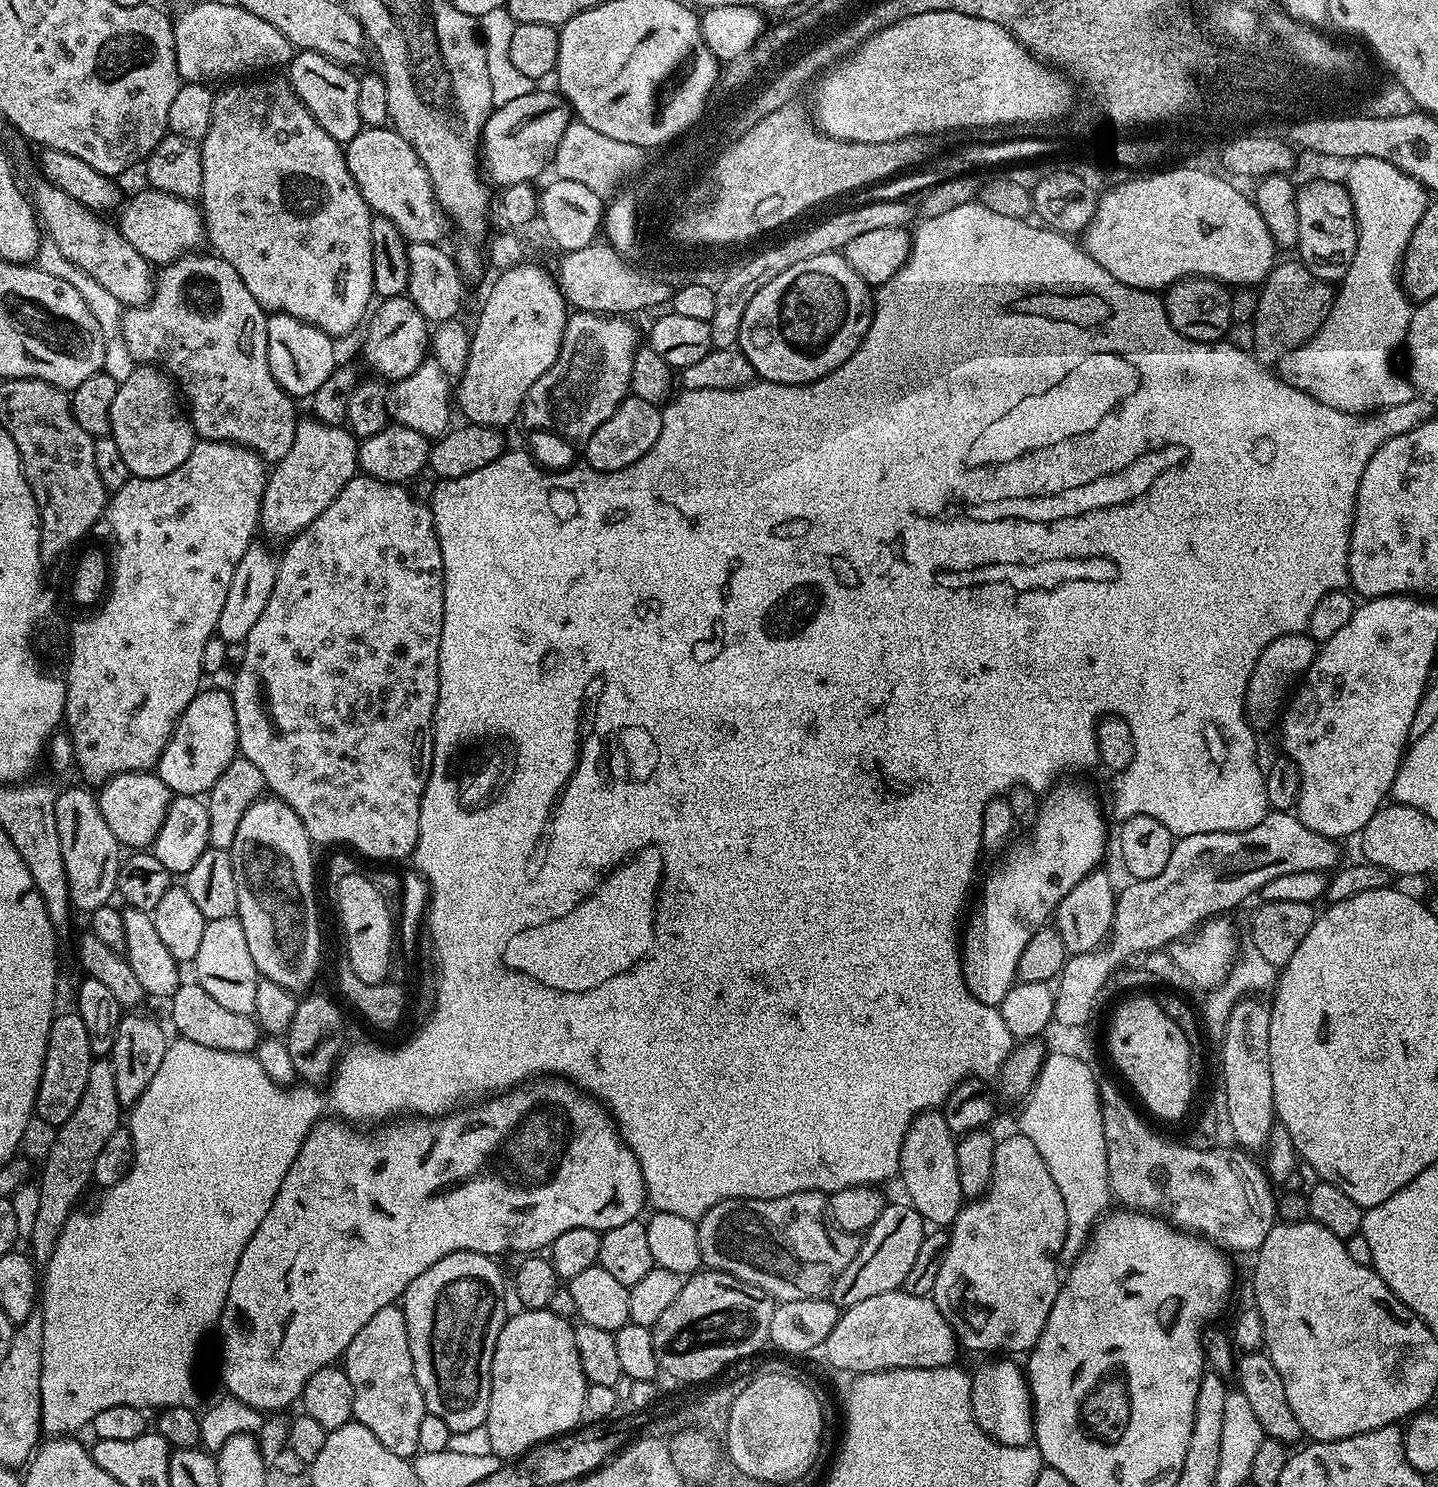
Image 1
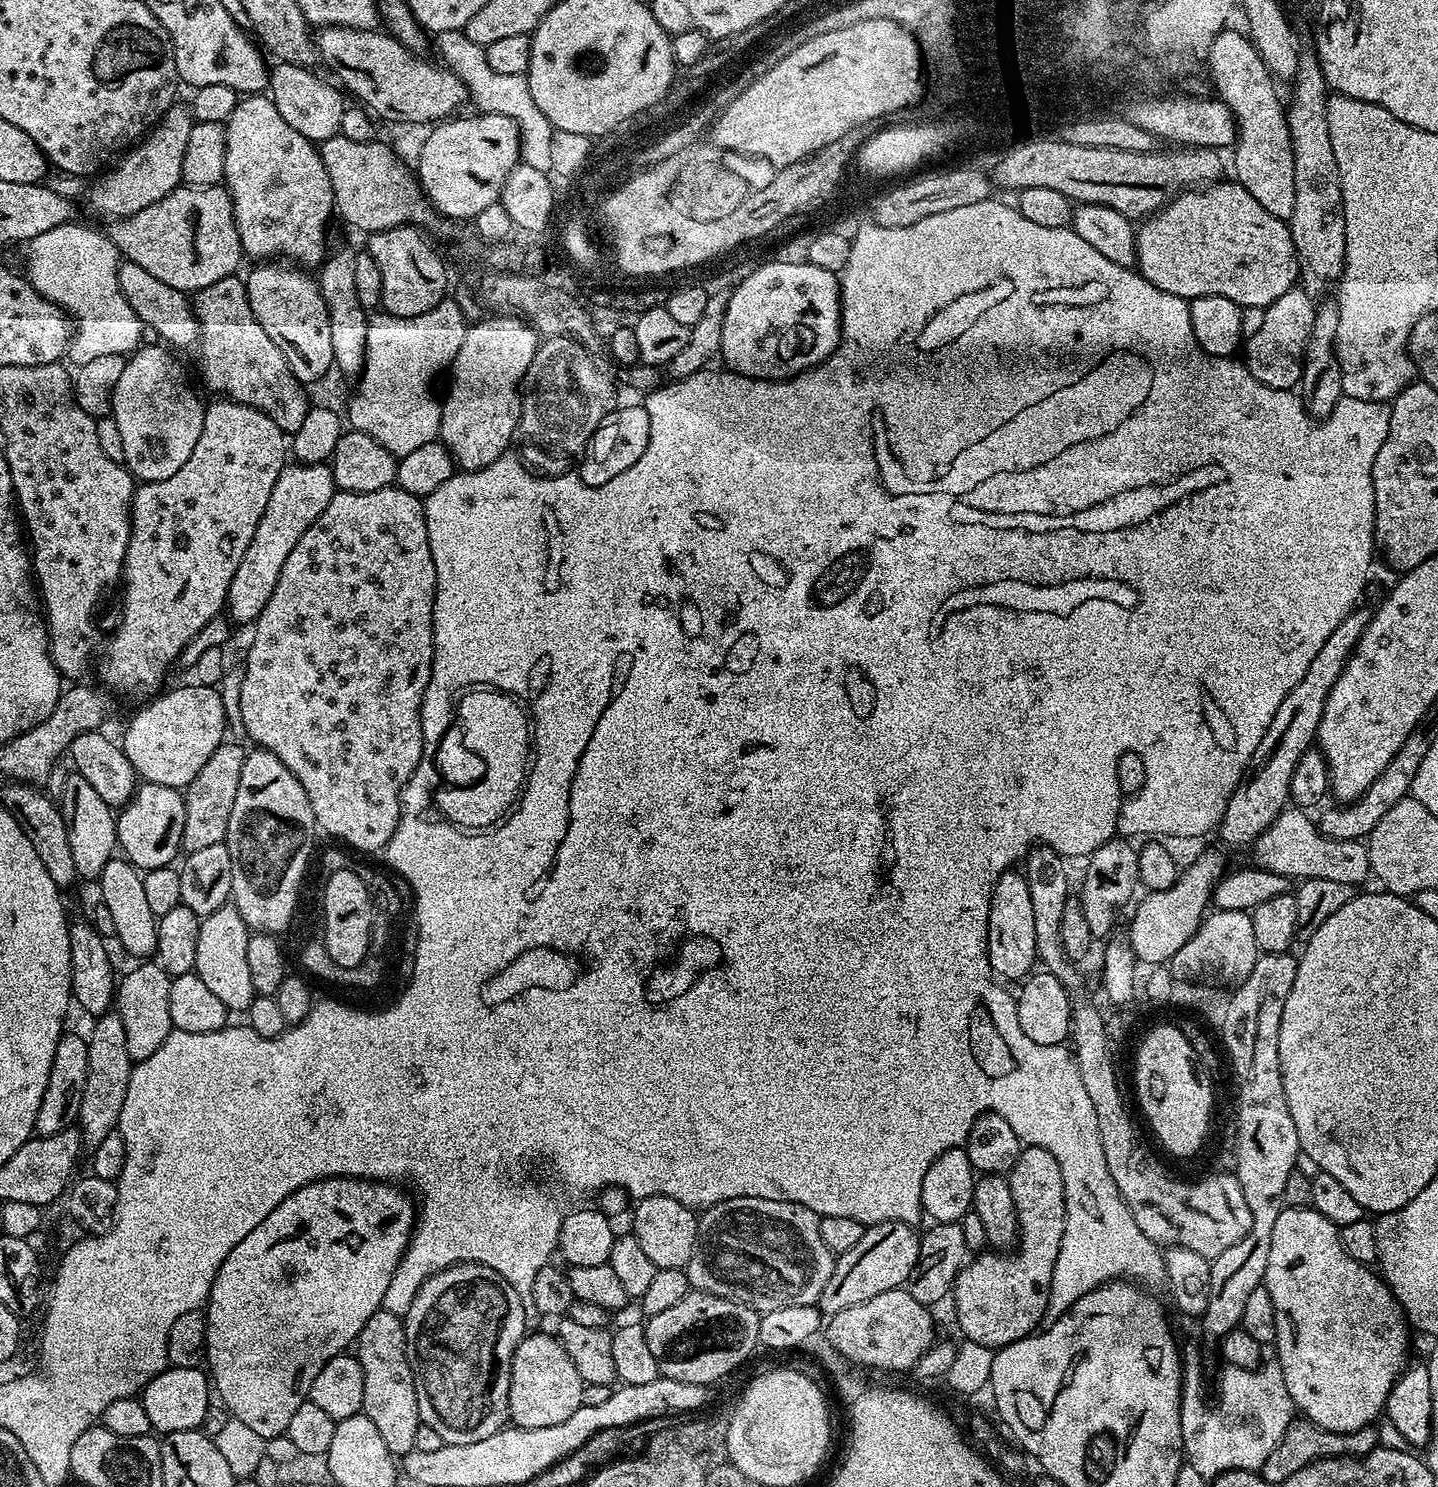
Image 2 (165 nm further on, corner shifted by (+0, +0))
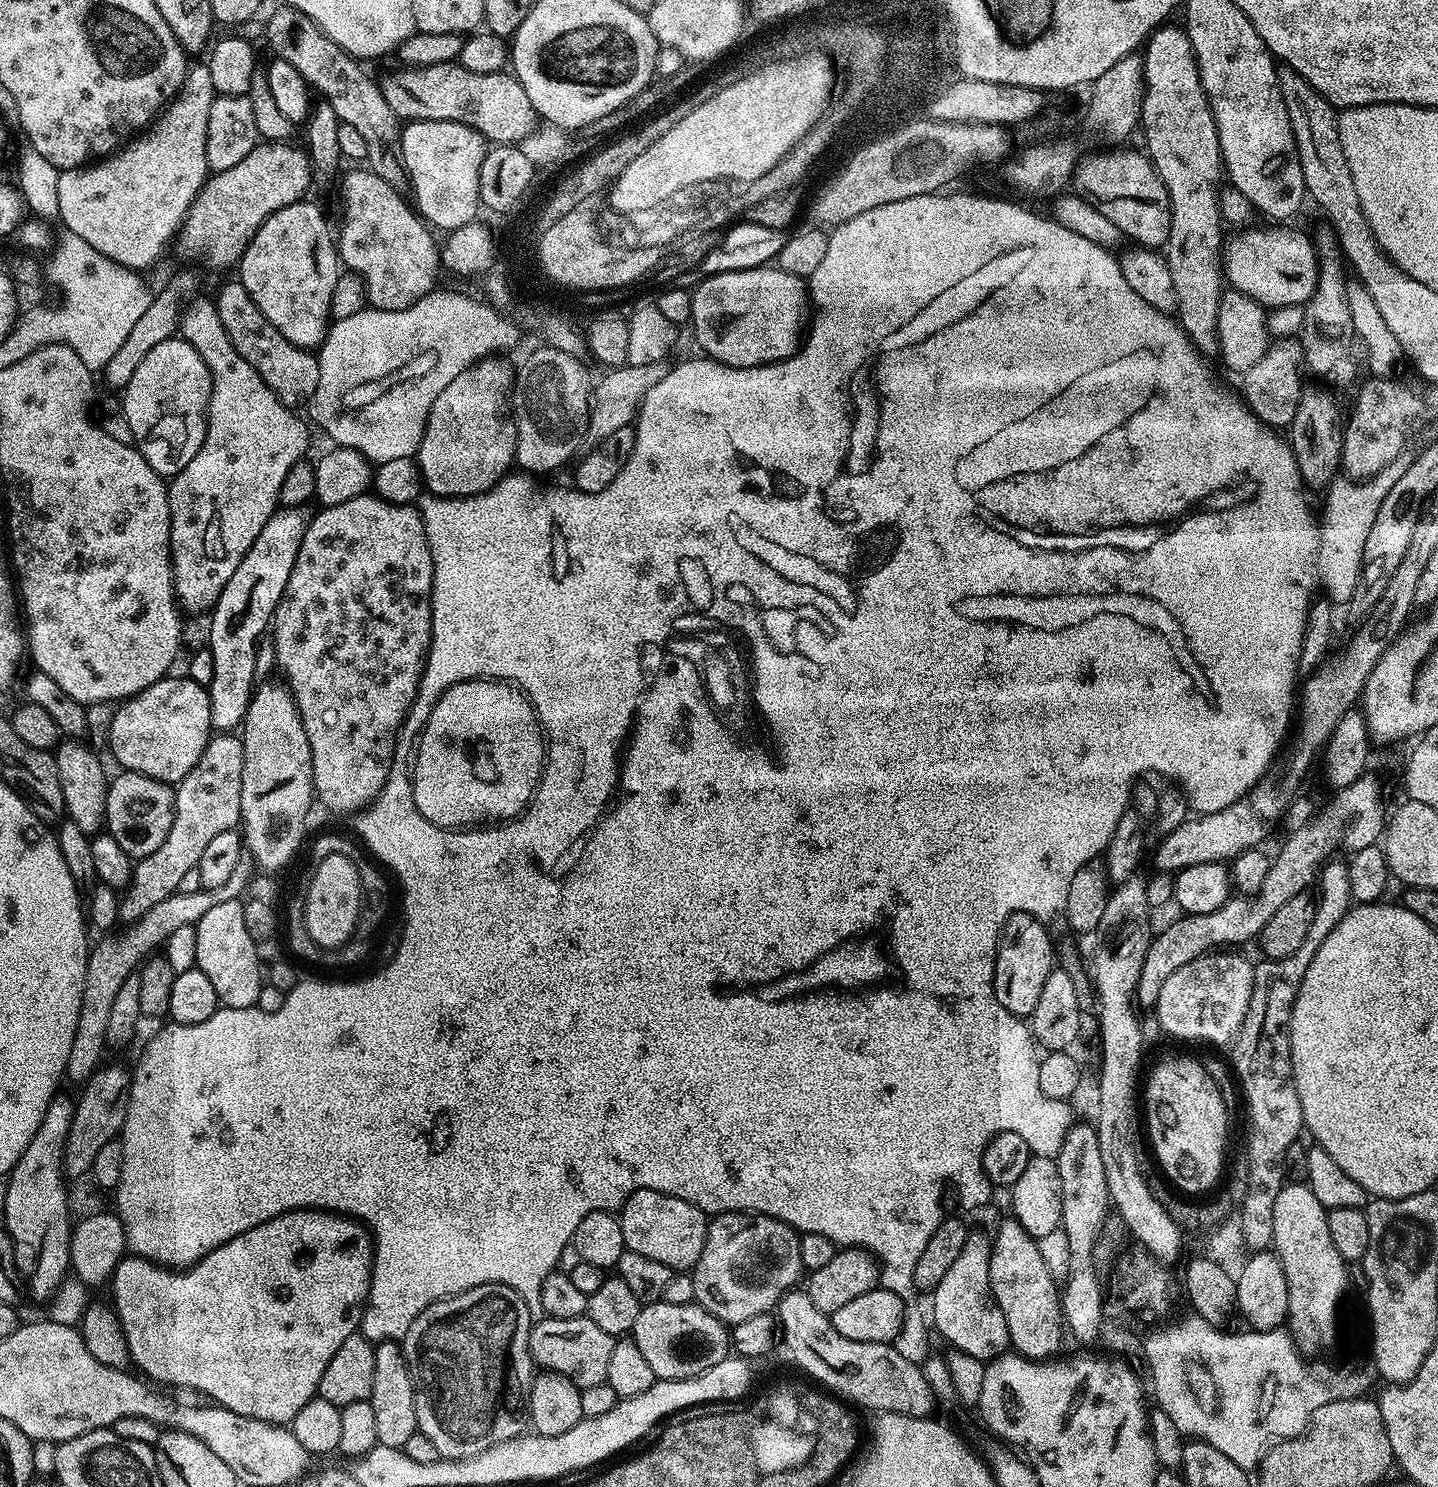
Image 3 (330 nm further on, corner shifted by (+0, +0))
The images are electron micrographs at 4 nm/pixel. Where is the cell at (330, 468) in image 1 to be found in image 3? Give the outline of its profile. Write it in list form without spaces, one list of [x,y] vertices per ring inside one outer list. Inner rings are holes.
[[[281,507],[269,518],[266,526],[262,526],[262,534],[258,534],[250,550],[246,550],[246,558],[238,562],[238,570],[234,570],[230,582],[226,582],[216,607],[211,609],[212,625],[208,628],[206,647],[214,658],[214,678],[206,687],[213,729],[236,730],[244,723],[257,683],[256,639],[269,631],[286,582],[290,582],[298,546],[302,546],[302,538],[308,529],[309,517],[302,513],[300,508]]]

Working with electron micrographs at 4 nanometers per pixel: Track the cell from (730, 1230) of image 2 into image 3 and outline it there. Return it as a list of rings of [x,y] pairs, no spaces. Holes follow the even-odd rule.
[[[738,1212],[713,1215],[708,1222],[702,1254],[690,1272],[694,1282],[695,1303],[729,1326],[746,1322],[746,1318],[754,1318],[763,1312],[771,1313],[779,1305],[780,1299],[799,1285],[796,1283],[799,1282],[800,1275],[801,1280],[805,1275],[806,1269],[800,1253],[800,1237],[801,1233],[795,1228],[773,1216]]]

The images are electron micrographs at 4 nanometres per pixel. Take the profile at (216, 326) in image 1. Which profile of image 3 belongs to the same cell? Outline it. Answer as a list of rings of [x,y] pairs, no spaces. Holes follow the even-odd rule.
[[[232,278],[229,284],[222,285],[220,293],[215,293],[214,299],[218,318],[222,318],[222,326],[226,326],[226,334],[234,350],[238,350],[238,354],[242,354],[242,358],[246,358],[246,362],[254,366],[254,370],[258,372],[262,382],[270,386],[272,393],[291,409],[295,409],[296,404],[303,400],[304,403],[311,401],[318,386],[319,359],[311,351],[296,348],[286,338],[282,338],[282,334],[278,334],[274,326],[270,326],[262,310],[254,306],[250,294],[246,294],[246,286],[242,286],[239,279]]]

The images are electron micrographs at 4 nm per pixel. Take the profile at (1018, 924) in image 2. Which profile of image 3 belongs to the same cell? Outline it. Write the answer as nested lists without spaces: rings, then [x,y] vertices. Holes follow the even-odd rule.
[[[1016,912],[1004,923],[997,941],[995,977],[992,979],[995,997],[1006,1010],[1021,1018],[1032,1014],[1039,995],[1042,994],[1042,986],[1056,964],[1056,948],[1045,928],[1047,927],[1036,917]]]

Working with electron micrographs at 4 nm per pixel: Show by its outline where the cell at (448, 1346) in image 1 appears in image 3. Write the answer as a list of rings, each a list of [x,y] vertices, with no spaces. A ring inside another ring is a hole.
[[[479,1284],[473,1288],[467,1288],[465,1292],[445,1296],[443,1300],[436,1300],[426,1310],[422,1310],[422,1314],[418,1314],[414,1318],[410,1330],[404,1335],[402,1347],[412,1375],[412,1388],[416,1392],[416,1427],[419,1432],[426,1434],[426,1438],[430,1438],[430,1442],[434,1442],[434,1446],[438,1446],[438,1454],[441,1458],[461,1460],[467,1456],[478,1454],[498,1442],[506,1442],[525,1431],[528,1392],[532,1388],[534,1379],[534,1371],[532,1372],[534,1361],[528,1349],[528,1335],[532,1326],[532,1319],[526,1310],[526,1301],[505,1284]]]

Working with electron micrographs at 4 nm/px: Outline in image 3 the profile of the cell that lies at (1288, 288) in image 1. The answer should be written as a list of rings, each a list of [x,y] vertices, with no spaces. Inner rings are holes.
[[[1276,338],[1269,343],[1267,350],[1262,354],[1262,358],[1258,358],[1258,362],[1254,362],[1254,366],[1250,366],[1250,370],[1242,373],[1242,380],[1244,380],[1243,401],[1258,419],[1275,430],[1287,429],[1291,425],[1295,411],[1298,410],[1298,398],[1302,387],[1300,368],[1302,372],[1303,364],[1304,347],[1299,339]]]

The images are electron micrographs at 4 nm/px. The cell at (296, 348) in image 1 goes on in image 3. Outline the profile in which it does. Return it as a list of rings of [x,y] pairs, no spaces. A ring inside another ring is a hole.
[[[301,202],[291,204],[266,218],[262,226],[249,242],[248,249],[240,255],[238,279],[246,286],[246,294],[262,310],[262,314],[294,347],[305,350],[319,349],[324,343],[325,335],[330,327],[330,297],[334,294],[334,282],[338,282],[342,271],[342,261],[338,255],[334,234],[328,230],[328,224],[316,204]]]

